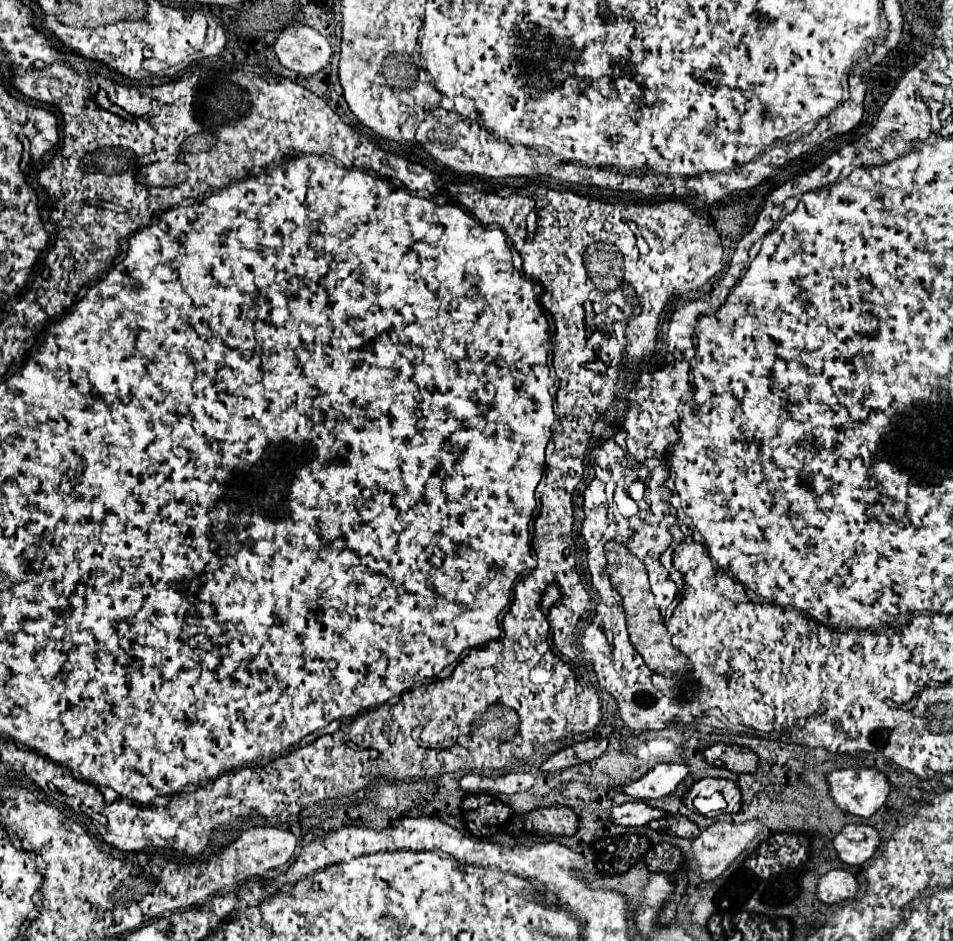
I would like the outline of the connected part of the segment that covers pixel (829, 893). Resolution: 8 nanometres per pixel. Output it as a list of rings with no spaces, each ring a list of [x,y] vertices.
[[[833,869],[819,879],[817,899],[823,903],[839,903],[853,899],[859,891],[859,881],[853,873],[845,869]]]

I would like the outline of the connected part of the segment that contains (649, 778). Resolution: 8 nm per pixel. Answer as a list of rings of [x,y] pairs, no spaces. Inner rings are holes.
[[[683,763],[655,765],[639,781],[621,787],[627,795],[637,799],[659,799],[677,789],[677,785],[689,775],[689,767]]]

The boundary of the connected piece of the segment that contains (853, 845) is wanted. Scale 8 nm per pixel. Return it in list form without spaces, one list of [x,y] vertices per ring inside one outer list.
[[[847,825],[833,839],[837,855],[847,865],[863,865],[881,845],[881,835],[871,825]]]

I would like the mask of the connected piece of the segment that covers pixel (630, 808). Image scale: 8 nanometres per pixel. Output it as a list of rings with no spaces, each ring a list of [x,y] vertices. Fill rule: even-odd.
[[[633,801],[633,803],[623,803],[623,805],[613,807],[611,815],[613,815],[613,821],[617,825],[639,827],[639,825],[651,823],[653,819],[661,819],[661,817],[665,817],[669,813],[663,811],[663,809],[655,809],[655,807],[651,807],[651,805],[643,803],[643,801]]]

